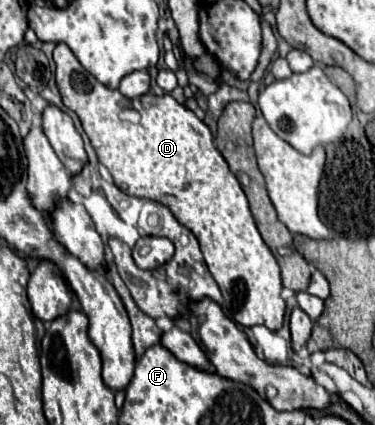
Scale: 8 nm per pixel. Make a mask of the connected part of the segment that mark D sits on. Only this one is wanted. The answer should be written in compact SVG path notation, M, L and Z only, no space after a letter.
M64 43L56 45L54 63L56 63L56 85L60 89L62 101L70 111L74 111L78 115L78 119L80 119L80 123L82 123L86 135L90 137L90 143L98 155L98 161L112 173L116 187L120 191L124 191L126 195L144 197L144 199L152 199L152 201L166 205L174 213L174 217L194 233L194 237L200 243L204 263L206 263L208 271L212 273L214 281L218 283L218 287L224 295L224 303L236 323L240 323L244 327L266 325L270 331L278 331L284 323L286 312L286 303L280 297L282 281L280 281L278 261L272 255L272 251L266 247L266 243L262 241L262 237L254 225L254 219L252 219L252 213L248 207L248 199L246 199L238 179L228 169L228 163L224 161L220 151L214 147L212 133L204 125L204 121L200 121L188 107L178 105L174 99L170 99L172 105L168 103L168 105L146 105L144 107L140 103L138 105L138 113L140 113L138 125L120 121L118 119L120 93L98 83L80 65L80 61L74 57L74 53L68 49L68 45L64 45Z

